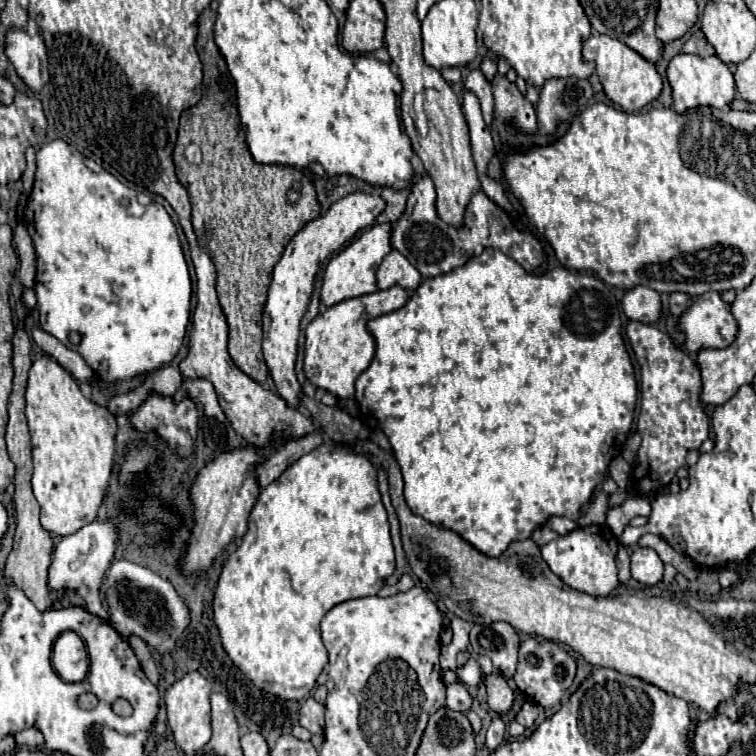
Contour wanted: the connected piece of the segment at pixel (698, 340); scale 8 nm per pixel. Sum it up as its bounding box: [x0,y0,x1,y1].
[679,292,737,354]

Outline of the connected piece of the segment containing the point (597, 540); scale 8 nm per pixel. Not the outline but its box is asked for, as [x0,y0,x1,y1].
[541,526,619,596]

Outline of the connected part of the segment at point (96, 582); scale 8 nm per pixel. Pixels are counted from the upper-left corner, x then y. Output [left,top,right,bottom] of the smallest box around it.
[47,518,119,620]

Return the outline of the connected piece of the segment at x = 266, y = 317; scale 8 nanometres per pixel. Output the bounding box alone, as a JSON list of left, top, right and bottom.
[263,192,385,408]

